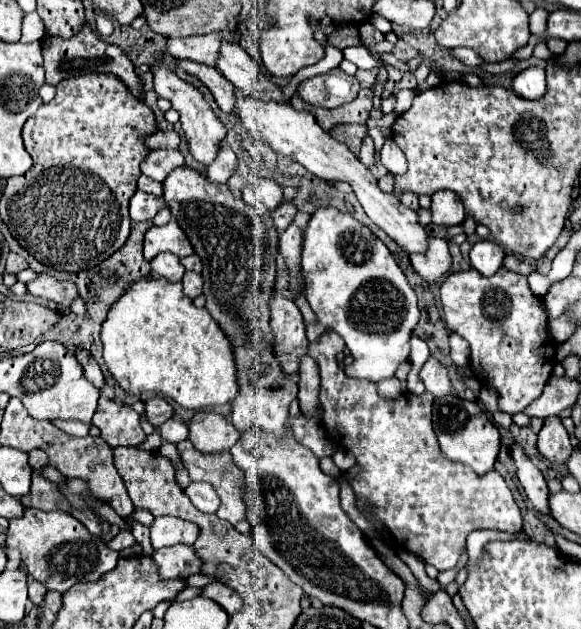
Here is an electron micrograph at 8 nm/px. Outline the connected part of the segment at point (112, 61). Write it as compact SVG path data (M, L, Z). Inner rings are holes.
M84 24L84 28L72 36L70 40L62 40L62 38L52 38L52 46L50 48L44 48L42 50L44 54L44 68L46 68L46 82L48 84L58 84L70 76L80 76L80 74L90 74L90 72L112 72L116 74L118 78L122 78L122 82L130 88L130 92L136 96L136 98L142 98L144 96L144 90L142 90L142 82L140 78L136 76L134 72L134 66L132 62L126 58L126 54L114 46L114 44L108 44L104 40L100 40L88 24Z

